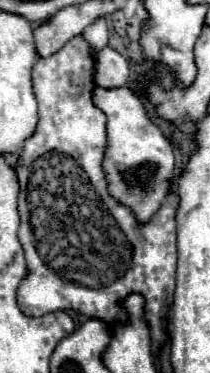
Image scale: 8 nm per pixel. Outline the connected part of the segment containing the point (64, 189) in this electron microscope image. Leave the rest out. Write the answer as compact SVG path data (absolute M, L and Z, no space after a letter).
M75 37L59 53L47 59L39 57L33 67L33 93L39 103L39 123L35 135L25 141L17 165L21 187L19 235L27 261L27 277L21 281L21 289L17 289L17 301L21 311L31 317L51 311L77 309L79 313L91 319L101 319L113 327L115 323L127 323L127 313L119 301L131 293L139 293L145 297L143 317L151 331L151 345L155 349L167 341L167 311L175 291L175 213L179 207L179 197L169 191L159 211L147 223L139 223L127 205L121 205L109 195L103 173L103 157L107 147L105 113L91 101L91 93L95 89L95 59L89 51L91 49L83 37Z

